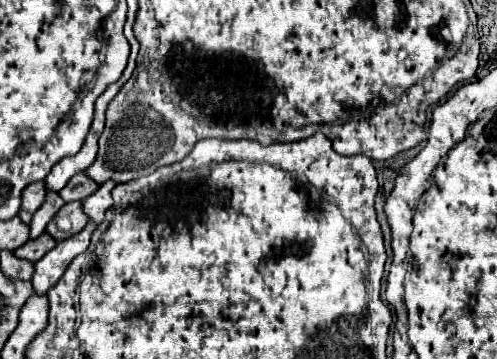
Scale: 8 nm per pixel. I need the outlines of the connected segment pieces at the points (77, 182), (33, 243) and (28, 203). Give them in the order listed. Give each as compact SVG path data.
M80 172L76 174L66 188L60 190L60 196L66 200L66 202L72 202L72 200L84 200L88 198L100 184L96 184L94 180L88 180L86 178L86 172Z
M44 232L42 236L38 236L38 238L34 238L34 240L28 240L22 248L16 248L14 254L16 254L18 258L26 258L26 260L30 260L30 262L38 262L38 260L40 260L48 250L52 250L54 246L56 246L56 240L52 240L50 234Z
M34 182L34 184L30 184L30 186L24 188L24 192L22 192L22 208L20 208L18 216L26 224L32 220L34 212L42 206L44 196L46 196L46 184L44 182Z

